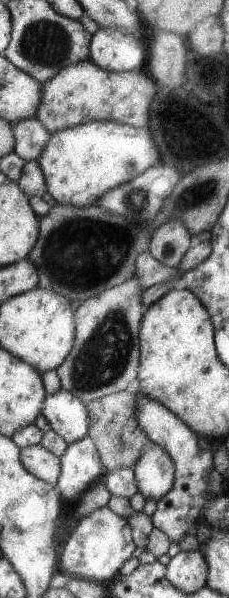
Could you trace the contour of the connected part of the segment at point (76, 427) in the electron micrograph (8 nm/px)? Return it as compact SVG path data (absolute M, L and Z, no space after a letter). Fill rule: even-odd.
M66 389L47 395L43 415L69 445L89 435L89 414L80 397Z

